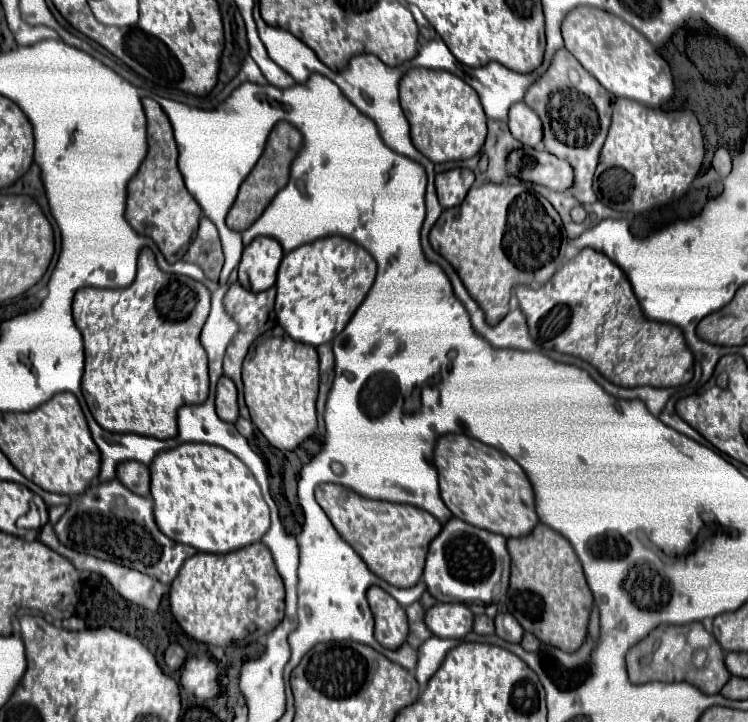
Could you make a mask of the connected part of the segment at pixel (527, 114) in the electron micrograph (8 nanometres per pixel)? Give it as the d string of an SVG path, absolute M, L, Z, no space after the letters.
M524 102L512 104L508 112L508 128L520 144L532 148L542 146L542 122Z

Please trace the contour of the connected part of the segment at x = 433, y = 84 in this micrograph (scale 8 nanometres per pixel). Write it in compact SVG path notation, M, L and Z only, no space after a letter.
M410 68L400 80L400 106L410 122L414 146L432 162L466 160L480 152L486 138L486 114L478 94L446 70Z

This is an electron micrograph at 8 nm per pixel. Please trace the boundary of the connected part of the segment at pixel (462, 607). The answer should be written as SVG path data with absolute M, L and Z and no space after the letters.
M436 602L424 614L424 622L434 636L462 638L472 630L472 612L466 604Z

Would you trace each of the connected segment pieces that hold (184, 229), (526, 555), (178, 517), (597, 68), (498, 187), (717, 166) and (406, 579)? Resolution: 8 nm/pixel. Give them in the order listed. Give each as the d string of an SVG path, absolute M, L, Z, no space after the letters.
M142 98L142 106L148 122L148 154L140 170L128 184L126 220L138 234L150 236L170 264L178 262L184 256L190 242L194 240L200 220L200 206L186 190L182 174L176 166L178 150L172 138L172 126L168 122L168 116L160 108L160 104L154 102L152 98Z
M538 522L530 534L508 538L506 546L512 558L510 586L504 600L508 612L540 642L574 652L586 638L592 592L570 542L562 534L556 534L552 528Z
M188 442L160 452L150 464L150 494L154 500L154 516L160 532L164 532L174 542L194 546L198 552L234 552L258 542L270 528L268 504L264 502L252 472L232 452L220 446Z
M578 6L562 20L564 48L614 96L630 98L646 106L660 106L672 98L674 82L666 60L652 44L622 18L592 6Z
M484 184L484 186L470 188L468 196L464 198L460 206L448 208L440 214L438 222L430 230L430 244L458 272L468 292L472 292L472 298L484 310L488 324L498 324L502 316L508 312L508 302L510 302L514 286L518 284L542 286L566 262L564 250L568 244L568 238L564 234L564 228L560 226L558 214L554 222L548 206L528 186L524 184Z
M716 148L714 152L714 160L712 160L712 168L720 174L720 176L728 176L730 168L732 168L732 156L726 148Z
M320 484L316 488L316 502L326 512L336 532L378 578L398 588L414 586L420 580L428 544L442 530L442 524L432 514L408 504L370 500L340 484Z

